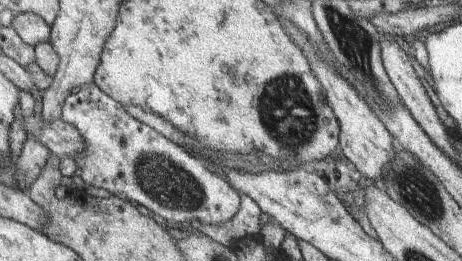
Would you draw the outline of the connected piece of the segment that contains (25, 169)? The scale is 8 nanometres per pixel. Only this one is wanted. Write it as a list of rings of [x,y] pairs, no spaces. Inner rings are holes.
[[[34,136],[28,138],[21,156],[17,160],[17,166],[19,166],[17,186],[19,186],[20,190],[29,193],[32,181],[43,172],[43,166],[45,166],[50,154],[50,151]]]

